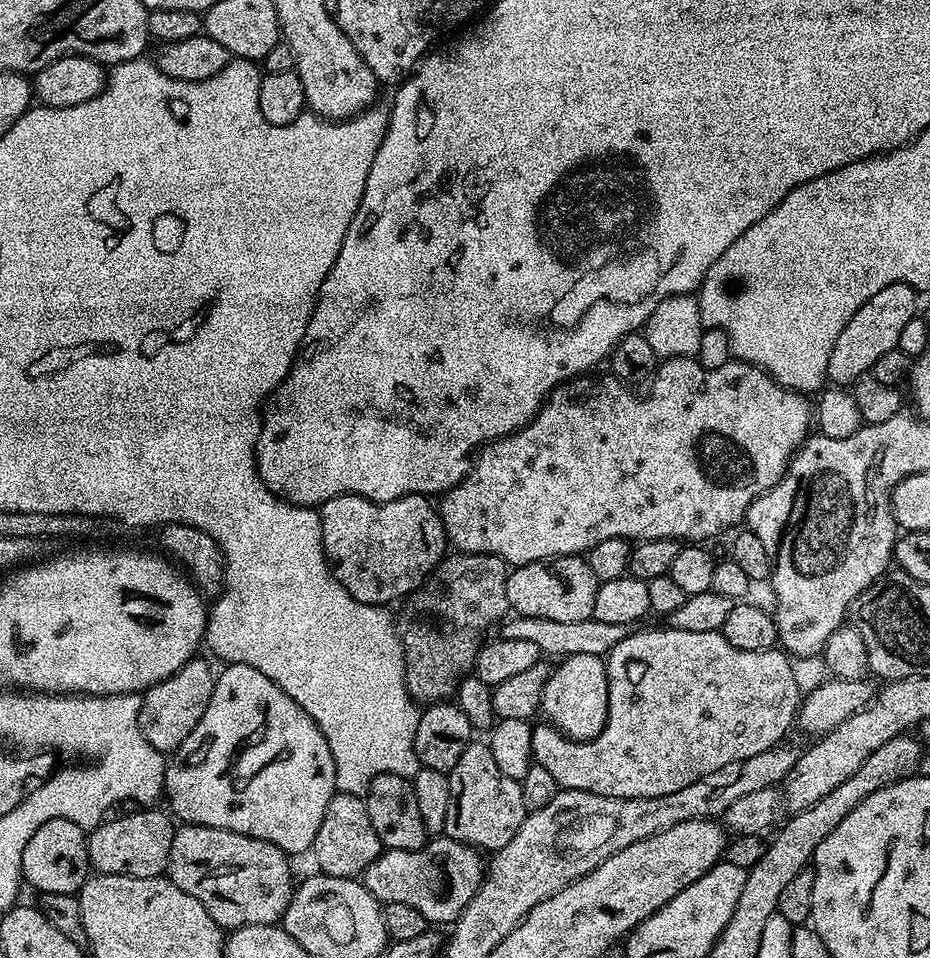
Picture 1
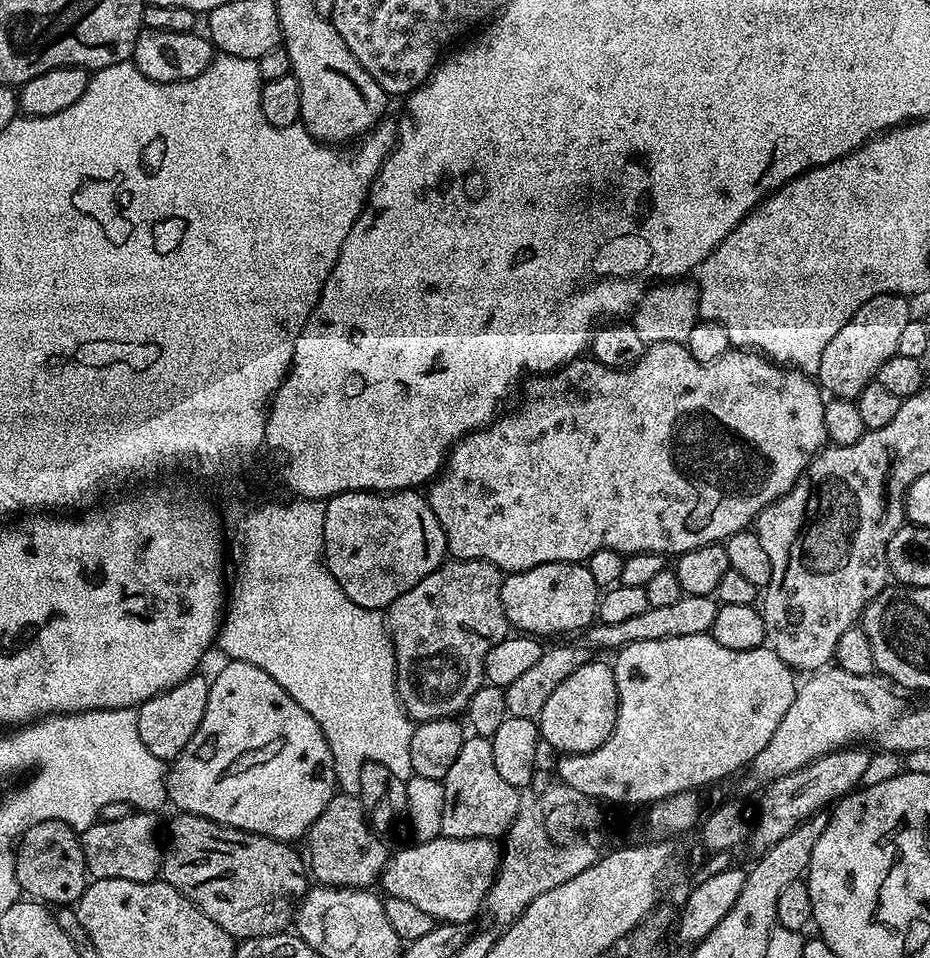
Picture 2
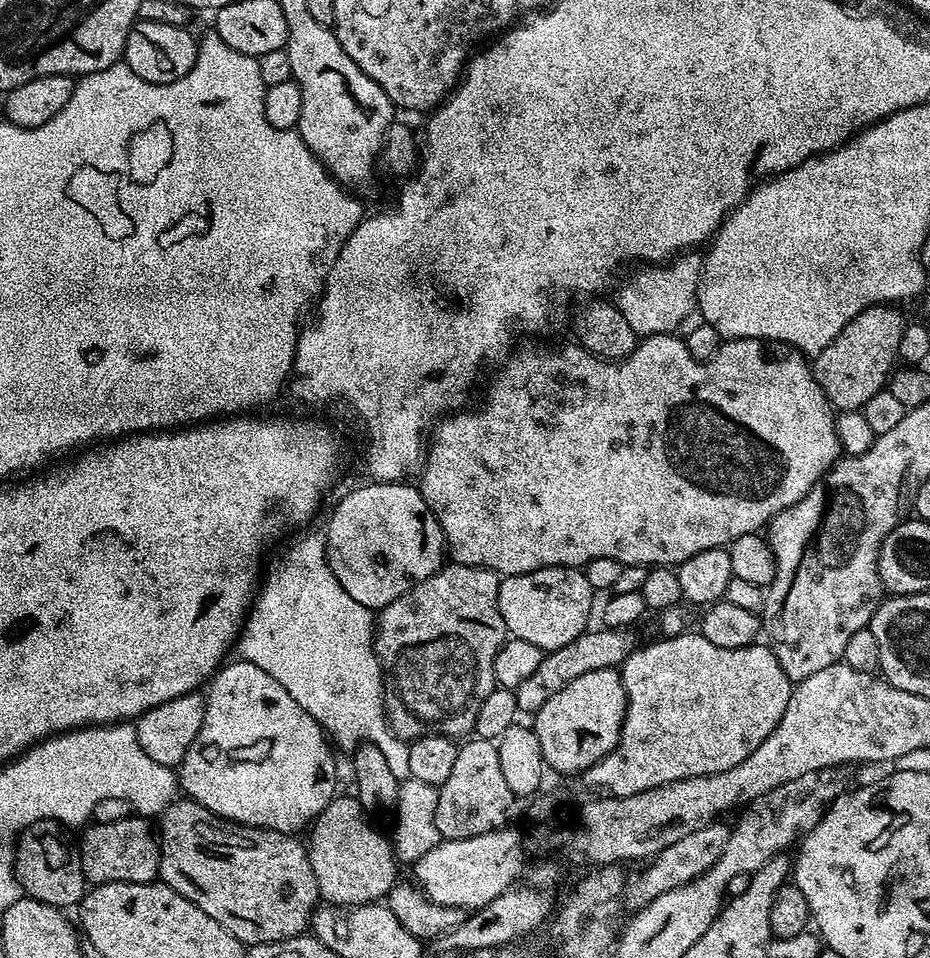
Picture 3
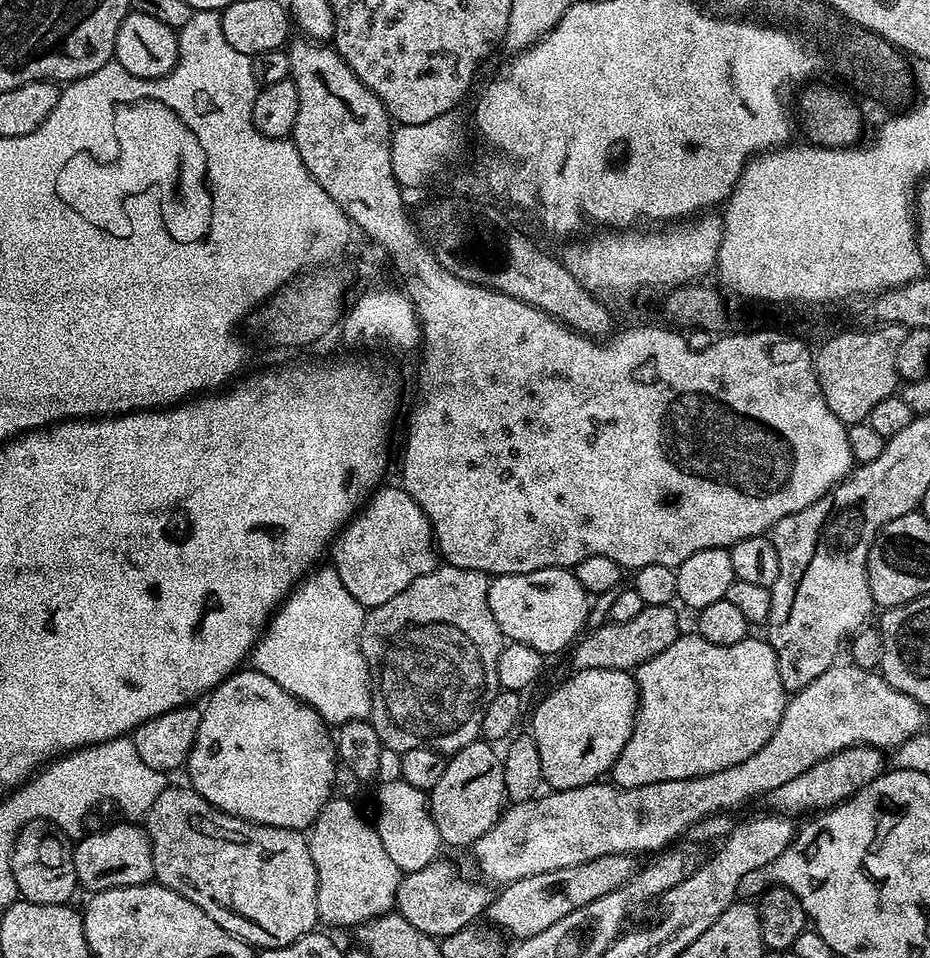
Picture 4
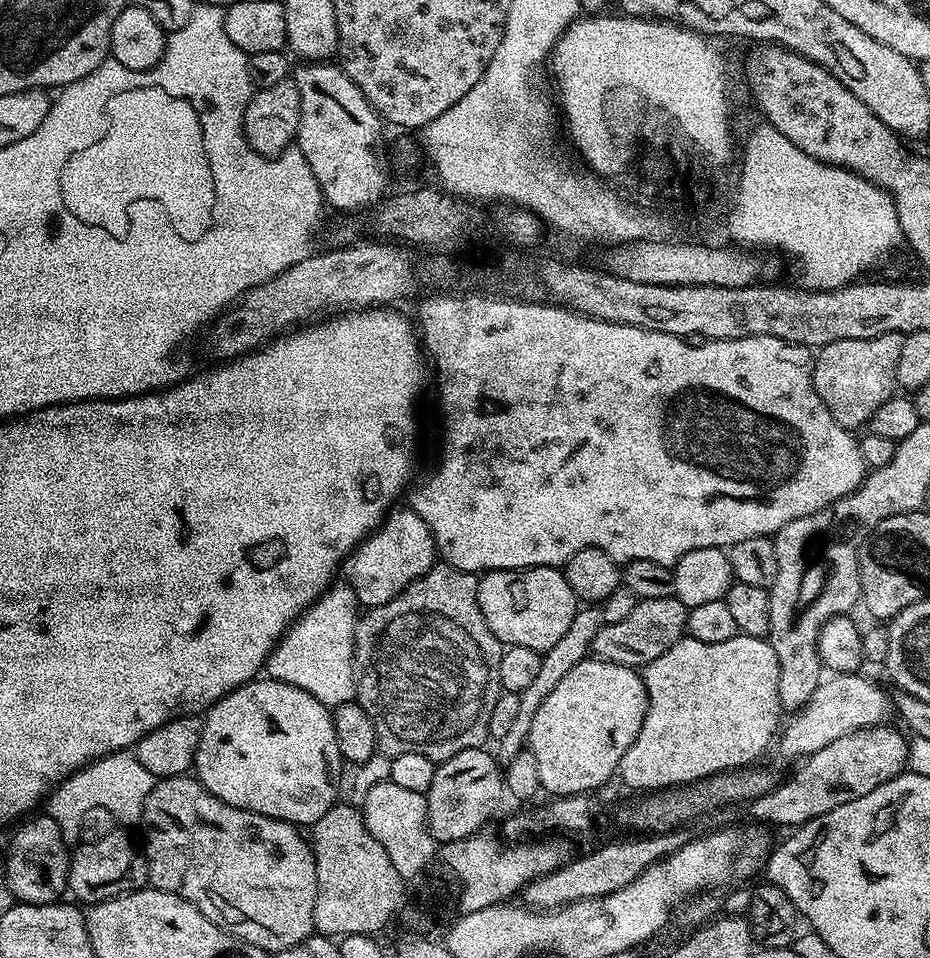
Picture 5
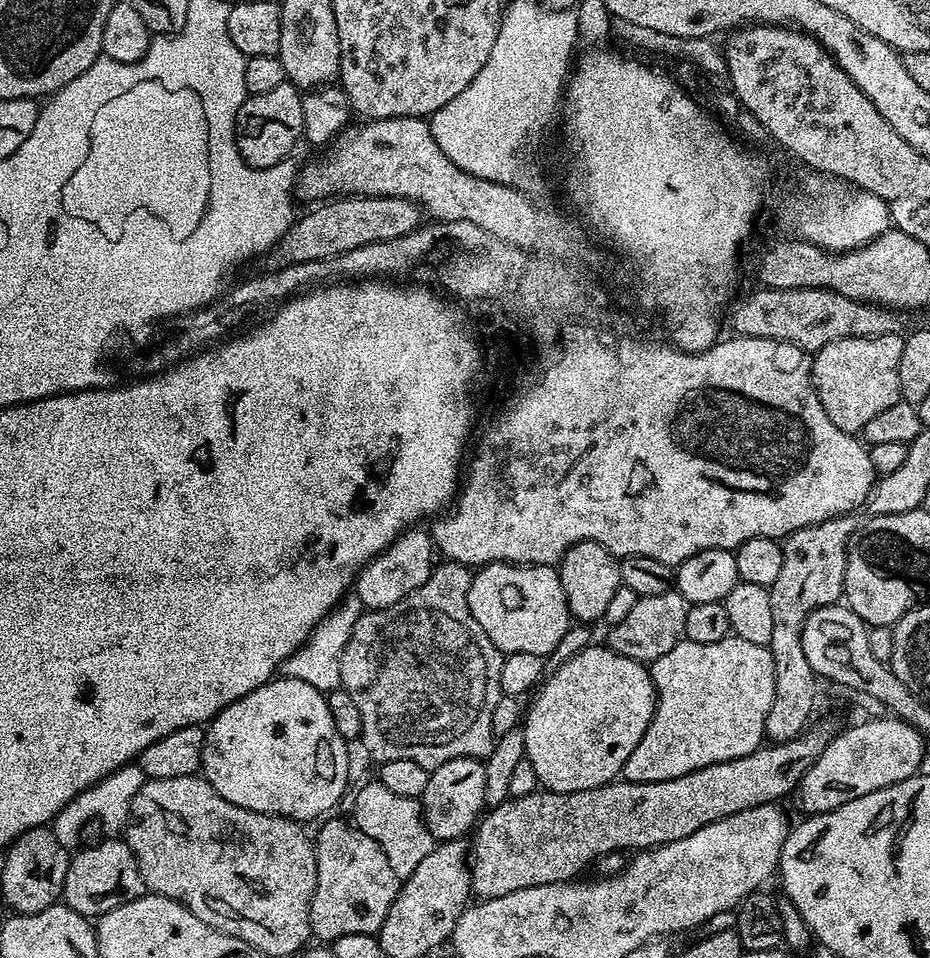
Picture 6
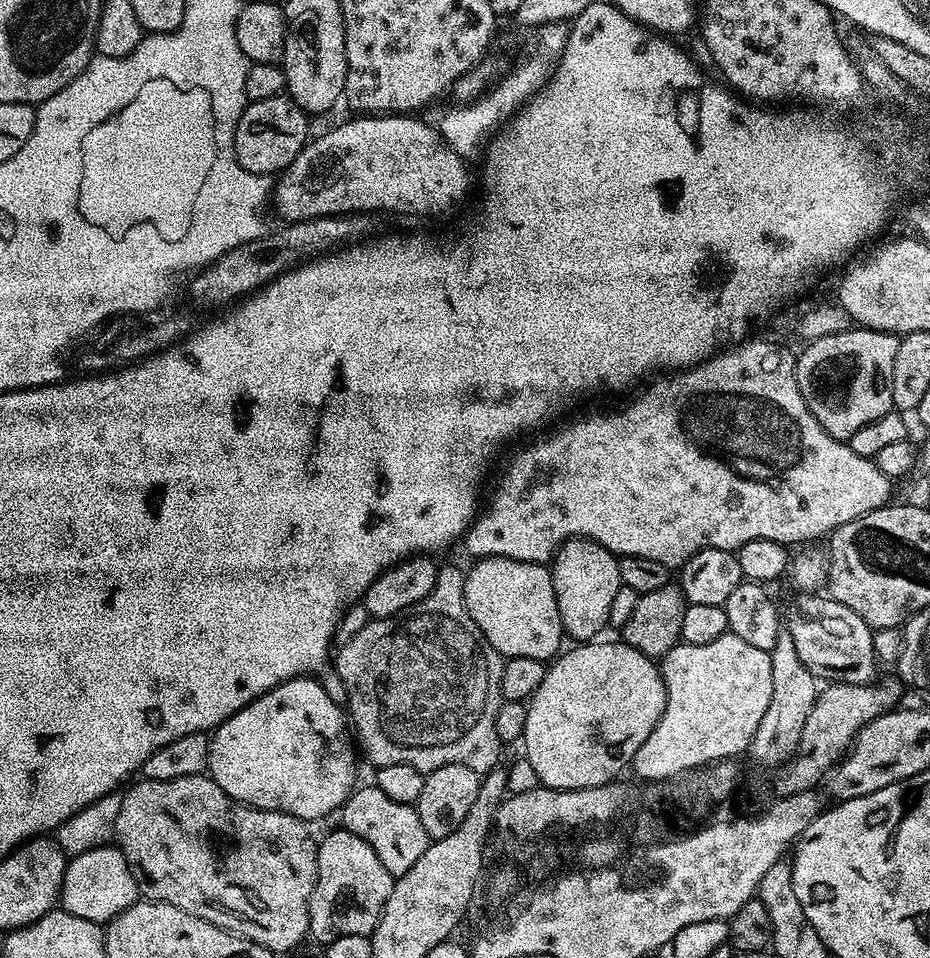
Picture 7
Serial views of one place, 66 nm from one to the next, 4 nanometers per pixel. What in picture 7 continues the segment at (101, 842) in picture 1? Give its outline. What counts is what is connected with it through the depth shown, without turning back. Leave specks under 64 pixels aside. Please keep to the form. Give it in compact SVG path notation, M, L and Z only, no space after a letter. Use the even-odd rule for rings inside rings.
M119 847L91 848L71 857L64 865L59 907L78 918L104 926L141 899L140 887Z

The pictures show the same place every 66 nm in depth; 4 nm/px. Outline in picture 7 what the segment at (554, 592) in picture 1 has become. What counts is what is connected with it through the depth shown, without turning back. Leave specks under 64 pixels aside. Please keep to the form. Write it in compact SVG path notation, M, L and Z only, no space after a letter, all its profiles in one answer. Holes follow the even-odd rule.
M486 556L473 564L476 565L467 569L464 578L464 601L470 618L474 618L486 642L490 642L490 646L494 646L494 650L504 658L517 656L551 661L561 651L560 639L566 636L562 618L558 614L558 598L554 594L551 571L544 564L511 560L506 556Z

